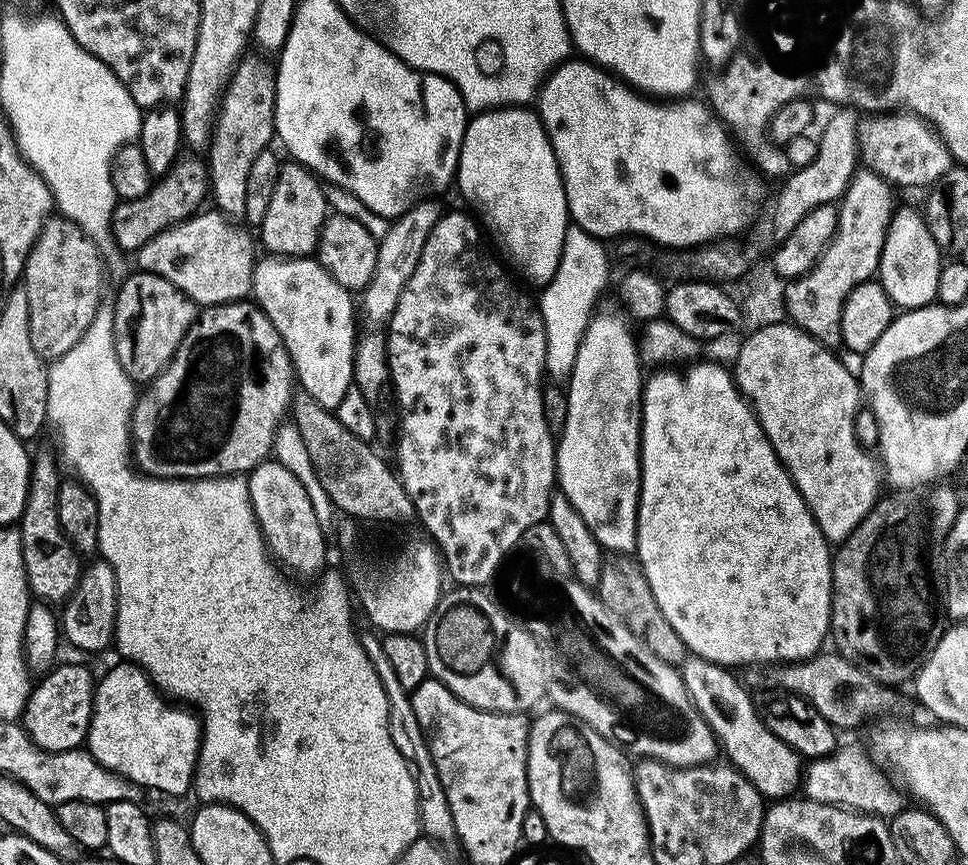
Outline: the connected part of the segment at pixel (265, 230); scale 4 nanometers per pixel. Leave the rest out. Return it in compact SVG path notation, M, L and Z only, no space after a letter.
M295 162L281 163L278 182L266 218L258 225L258 240L264 243L265 253L289 258L308 258L315 253L320 231L330 215L326 188L315 172Z

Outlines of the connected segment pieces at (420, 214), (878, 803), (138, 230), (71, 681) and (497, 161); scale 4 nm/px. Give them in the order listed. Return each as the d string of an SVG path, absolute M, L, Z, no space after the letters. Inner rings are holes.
M425 198L410 210L395 217L389 223L386 234L376 245L374 274L370 282L362 289L364 308L376 320L381 320L381 322L391 320L392 312L398 306L398 298L406 282L410 282L410 274L414 274L414 266L418 266L422 258L426 238L430 238L430 230L434 230L434 226L440 221L442 215L442 208L439 208L434 201L435 199Z
M848 744L845 748L837 747L831 755L813 759L803 769L803 795L809 800L817 800L819 804L834 804L869 816L891 818L898 815L906 806L905 793L861 745L860 748L856 744Z
M185 155L176 161L166 176L159 177L152 189L137 200L120 200L112 211L112 238L117 249L134 254L150 238L154 238L164 228L178 224L189 216L201 211L200 203L210 192L208 165L203 159Z
M57 663L33 683L24 707L22 727L26 735L47 752L69 752L81 747L88 739L92 717L94 675L84 664Z
M505 106L475 113L462 138L455 183L460 184L467 207L512 259L513 269L539 282L554 278L570 217L556 155L544 123L531 107Z

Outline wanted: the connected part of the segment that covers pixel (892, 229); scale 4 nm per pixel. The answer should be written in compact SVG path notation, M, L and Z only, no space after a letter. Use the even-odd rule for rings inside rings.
M897 207L888 227L878 269L878 281L893 305L900 310L926 307L936 300L942 253L926 226L923 215L912 208Z

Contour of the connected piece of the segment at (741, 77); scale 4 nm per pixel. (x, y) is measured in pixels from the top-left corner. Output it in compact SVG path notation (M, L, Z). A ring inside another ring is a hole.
M733 55L722 71L709 82L706 100L713 113L734 134L736 132L742 139L754 144L750 150L752 160L757 164L755 167L765 177L768 177L776 172L776 151L778 151L777 147L766 139L770 132L772 115L782 106L786 106L786 102L807 97L810 85L796 77L791 70L779 72L778 69L771 68L770 65L763 64L760 60L751 60L748 56L740 55Z

